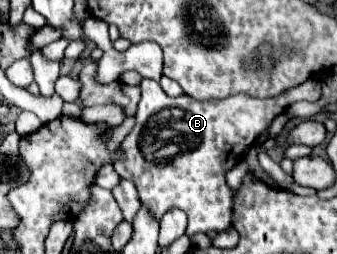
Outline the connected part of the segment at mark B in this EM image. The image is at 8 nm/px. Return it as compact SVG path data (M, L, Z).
M143 79L141 101L135 115L135 127L123 139L121 143L123 157L115 161L113 167L119 173L119 177L131 179L137 185L141 205L145 205L153 213L153 217L161 219L169 209L177 207L187 213L188 223L185 234L188 237L193 237L195 233L225 231L231 227L231 201L233 201L233 191L225 183L225 173L233 169L239 161L243 161L247 149L253 147L255 137L259 137L277 115L285 113L289 105L297 101L319 101L319 99L321 99L321 83L317 79L309 79L303 85L283 91L281 95L271 99L231 95L219 101L215 99L197 101L185 93L179 97L169 97L157 81Z

